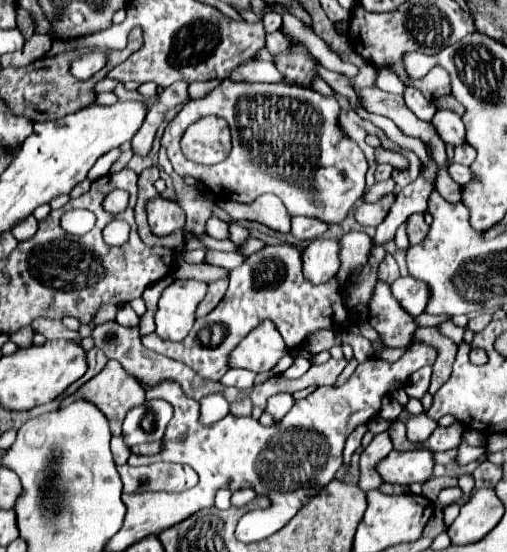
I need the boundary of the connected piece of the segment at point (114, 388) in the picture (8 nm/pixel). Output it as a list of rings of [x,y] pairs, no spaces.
[[[109,360],[107,366],[105,366],[95,378],[91,378],[81,390],[77,390],[75,394],[71,394],[71,396],[67,396],[65,400],[61,400],[61,406],[67,406],[67,404],[71,404],[71,402],[75,402],[75,400],[87,400],[87,402],[95,404],[95,406],[105,414],[105,418],[109,420],[111,434],[113,434],[113,436],[119,436],[119,434],[121,434],[121,424],[123,424],[125,414],[127,414],[131,408],[141,406],[141,404],[145,402],[145,390],[143,390],[143,386],[141,386],[133,376],[129,376],[129,374],[123,370],[123,366],[121,366],[119,362]]]

